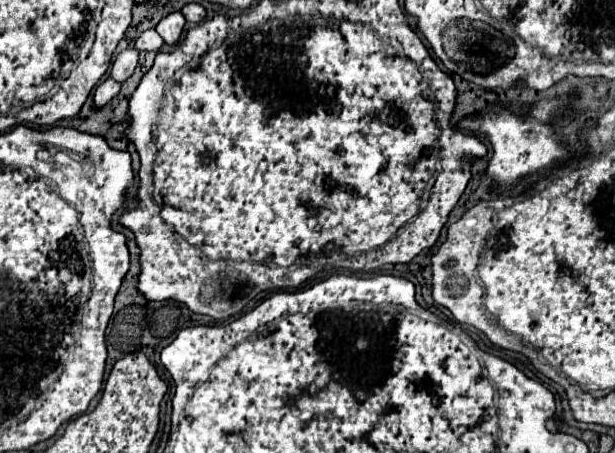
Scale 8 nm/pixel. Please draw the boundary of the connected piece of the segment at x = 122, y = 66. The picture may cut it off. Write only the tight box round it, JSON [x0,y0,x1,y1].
[110,49,138,83]

